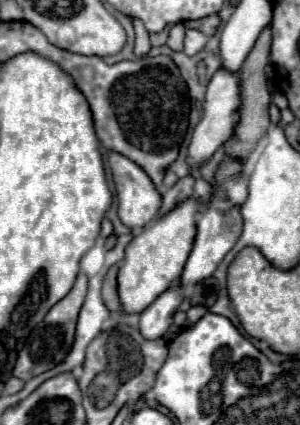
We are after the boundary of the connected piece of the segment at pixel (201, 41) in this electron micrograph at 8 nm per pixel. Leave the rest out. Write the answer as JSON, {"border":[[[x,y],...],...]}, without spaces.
{"border":[[[186,30],[186,38],[184,38],[184,52],[188,56],[194,56],[196,52],[202,50],[202,46],[206,46],[206,36],[198,30]]]}

